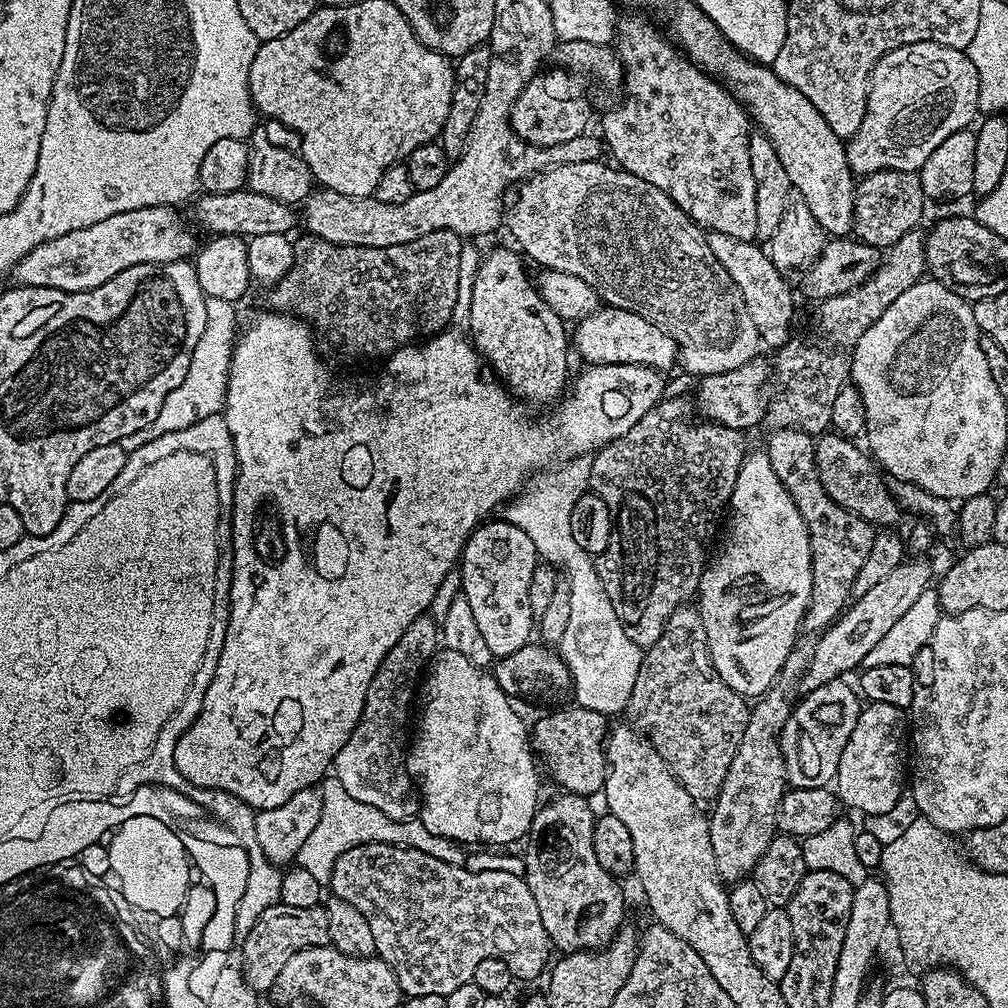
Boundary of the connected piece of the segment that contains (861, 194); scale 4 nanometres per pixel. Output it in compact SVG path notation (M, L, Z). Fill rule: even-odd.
M878 170L869 176L861 176L854 184L854 218L852 219L852 232L855 239L862 244L868 244L877 250L886 250L902 234L910 234L921 227L920 219L924 216L924 204L926 197L922 190L919 172L907 172L906 170Z

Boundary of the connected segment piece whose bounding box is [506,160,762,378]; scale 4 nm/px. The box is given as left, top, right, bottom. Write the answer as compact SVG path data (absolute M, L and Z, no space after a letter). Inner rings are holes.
M600 160L553 164L552 167L544 169L543 172L535 176L529 176L527 180L523 181L515 189L516 197L513 200L511 197L506 208L506 228L508 224L508 232L517 240L515 243L518 245L519 251L529 261L532 259L534 263L541 264L539 266L541 269L562 270L562 274L574 274L574 278L582 278L582 282L586 282L600 295L601 301L605 305L630 310L634 314L642 314L642 318L654 322L662 331L670 334L670 338L674 338L679 363L682 368L684 364L686 371L693 372L693 377L699 378L710 374L722 374L726 370L738 370L738 366L757 359L759 352L756 351L762 348L758 330L755 329L750 313L746 310L746 302L743 301L738 286L734 284L730 274L723 269L718 259L711 253L700 225L694 223L666 193L658 190L658 186L650 186L650 182L642 182L642 178L638 178L632 172L625 172L619 166L611 167L607 168Z

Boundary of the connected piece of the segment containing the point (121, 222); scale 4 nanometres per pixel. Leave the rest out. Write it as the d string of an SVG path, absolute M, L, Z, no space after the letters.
M172 206L126 210L122 214L110 214L110 218L102 218L102 222L89 223L82 230L70 230L70 234L62 234L58 238L42 242L42 246L34 246L34 250L30 250L26 258L22 258L13 266L10 273L11 283L22 288L42 286L63 292L85 292L102 286L102 282L110 282L114 274L122 274L122 270L130 270L130 266L188 260L197 251L198 240L192 237L187 222L176 212L179 211Z

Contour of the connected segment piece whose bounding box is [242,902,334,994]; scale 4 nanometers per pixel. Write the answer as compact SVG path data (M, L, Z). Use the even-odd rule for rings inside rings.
M279 902L271 904L266 910L262 910L258 922L254 922L254 930L250 930L243 937L243 973L248 987L257 994L267 993L278 978L282 966L286 966L286 962L290 962L290 958L298 954L298 950L325 946L333 936L323 907L302 908Z

